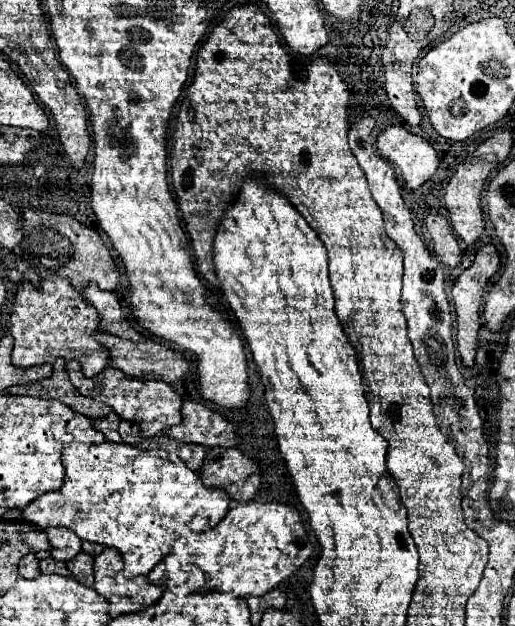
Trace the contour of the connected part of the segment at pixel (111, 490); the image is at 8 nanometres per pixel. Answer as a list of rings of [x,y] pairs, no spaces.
[[[70,443],[62,449],[62,465],[64,465],[64,483],[58,491],[48,491],[22,511],[22,517],[38,525],[46,527],[68,527],[80,539],[100,543],[104,547],[114,547],[120,551],[124,559],[124,573],[128,577],[148,575],[156,563],[160,563],[172,549],[172,543],[192,533],[206,533],[214,525],[218,525],[230,509],[228,495],[222,489],[206,489],[200,481],[200,475],[190,471],[184,461],[172,459],[162,449],[144,451],[126,443],[110,443],[102,445],[84,445]]]

